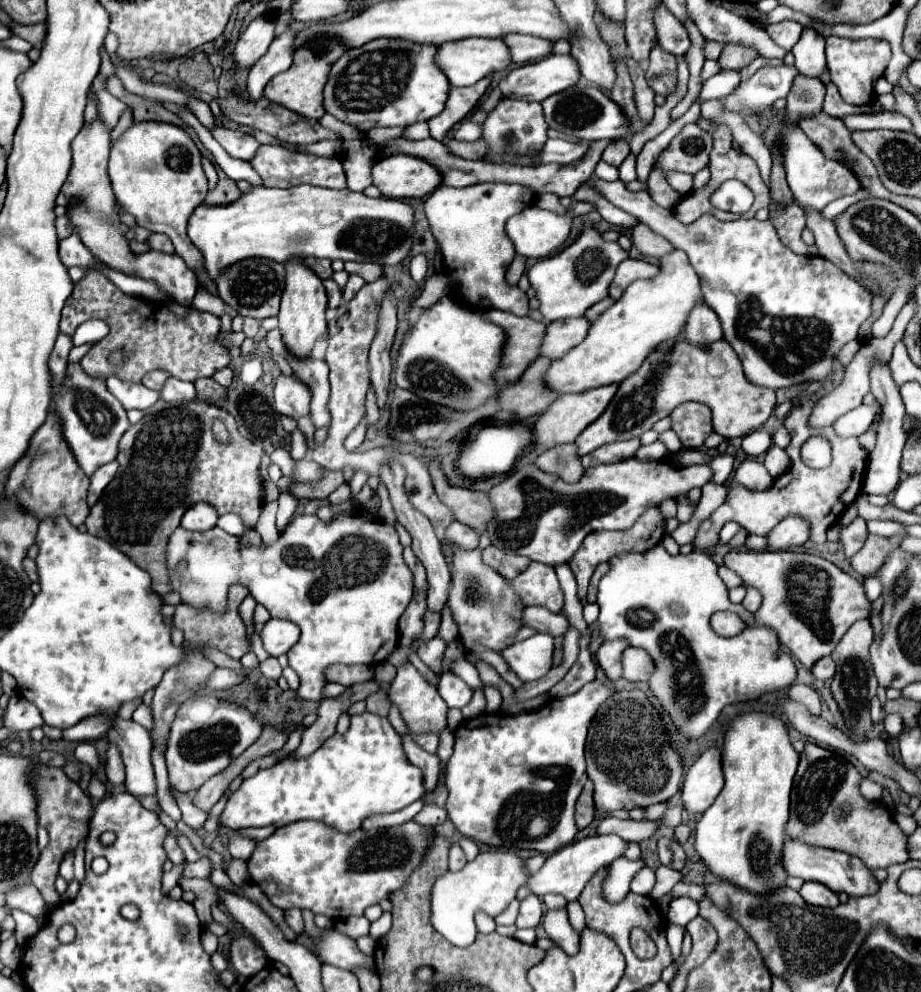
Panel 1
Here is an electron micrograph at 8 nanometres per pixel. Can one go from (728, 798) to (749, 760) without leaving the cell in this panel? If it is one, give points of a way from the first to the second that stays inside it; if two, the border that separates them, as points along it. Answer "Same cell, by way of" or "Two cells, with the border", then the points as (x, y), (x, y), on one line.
Same cell, by way of (748, 782)

